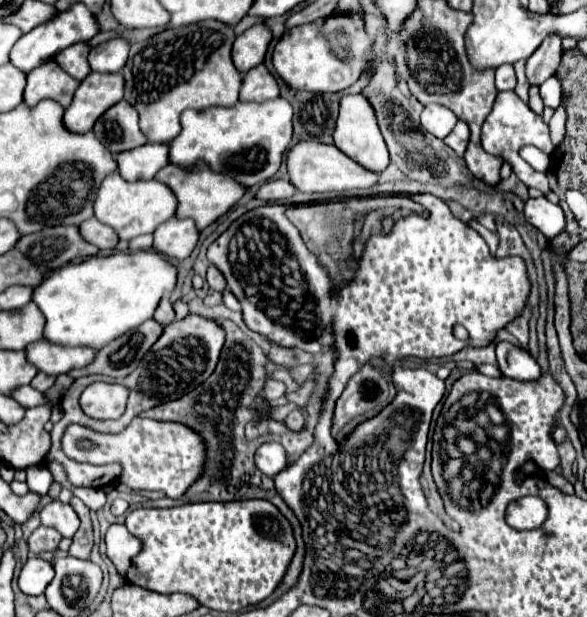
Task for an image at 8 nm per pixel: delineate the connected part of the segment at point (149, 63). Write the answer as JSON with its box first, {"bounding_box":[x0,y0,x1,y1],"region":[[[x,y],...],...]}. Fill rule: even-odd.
{"bounding_box":[123,20,241,144],"region":[[[205,20],[183,28],[169,28],[159,36],[131,46],[129,60],[123,68],[125,100],[139,112],[139,128],[149,142],[169,144],[179,134],[179,116],[187,108],[231,108],[237,104],[241,74],[231,64],[233,40],[231,26]]]}

